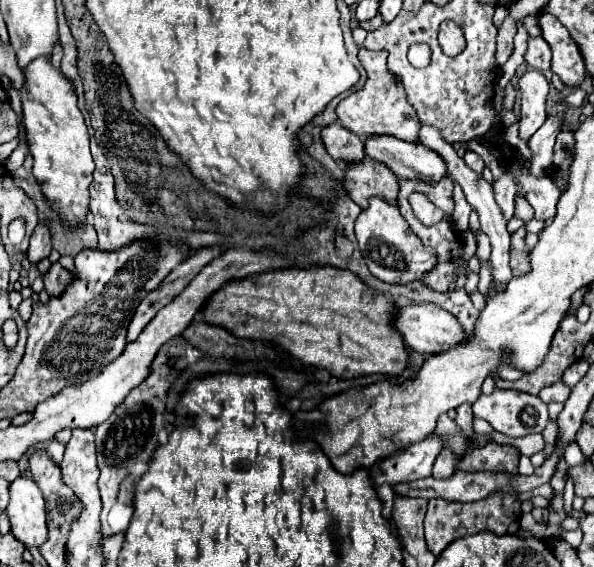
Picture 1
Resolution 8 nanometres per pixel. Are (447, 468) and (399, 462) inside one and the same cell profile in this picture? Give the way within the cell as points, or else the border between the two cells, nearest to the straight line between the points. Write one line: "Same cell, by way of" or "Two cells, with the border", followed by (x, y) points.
Two cells, with the border (431, 476), (434, 461), (436, 460), (436, 457), (438, 457), (438, 455), (443, 451), (443, 448)

